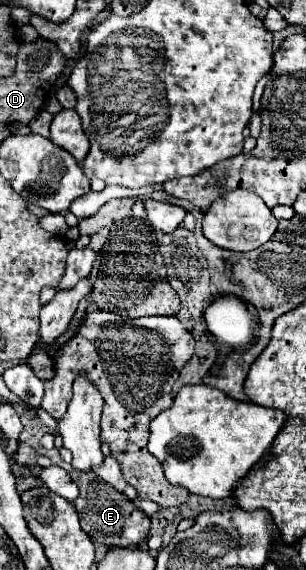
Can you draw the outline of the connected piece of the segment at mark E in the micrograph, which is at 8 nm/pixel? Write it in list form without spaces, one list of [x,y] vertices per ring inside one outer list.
[[[70,472],[72,480],[80,488],[80,496],[76,498],[74,506],[80,514],[80,526],[90,534],[92,540],[106,544],[108,548],[136,548],[142,540],[146,540],[150,518],[146,518],[124,494],[118,494],[112,486],[106,486],[102,478],[98,478],[94,472]]]

